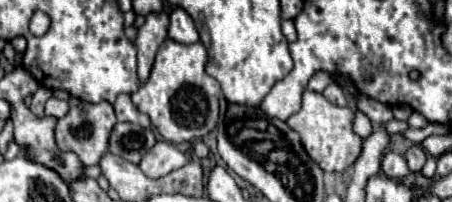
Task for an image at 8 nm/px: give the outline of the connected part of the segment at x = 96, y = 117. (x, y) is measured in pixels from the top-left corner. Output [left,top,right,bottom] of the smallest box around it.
[56,95,116,165]

